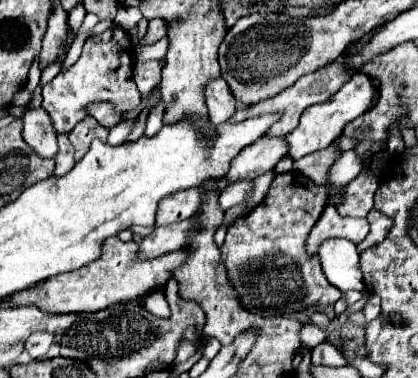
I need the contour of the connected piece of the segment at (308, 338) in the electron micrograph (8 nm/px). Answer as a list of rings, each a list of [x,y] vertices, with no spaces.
[[[304,325],[304,329],[300,331],[300,337],[302,337],[302,343],[306,347],[316,347],[316,345],[328,341],[326,331],[320,329],[320,327],[316,327],[316,325]]]

